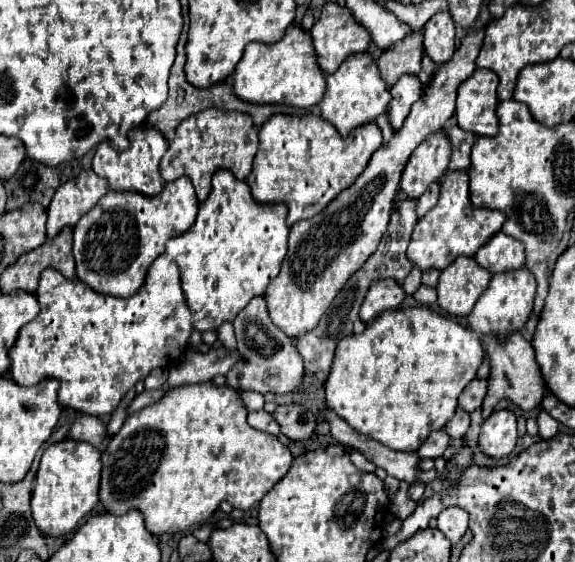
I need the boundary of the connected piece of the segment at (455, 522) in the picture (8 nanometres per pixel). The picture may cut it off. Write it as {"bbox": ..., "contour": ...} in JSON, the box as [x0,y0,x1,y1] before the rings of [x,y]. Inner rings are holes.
{"bbox":[437,507,469,545],"contour":[[[449,507],[445,511],[441,511],[441,515],[437,517],[437,527],[439,531],[453,543],[457,545],[463,535],[469,531],[469,519],[467,519],[467,511],[459,509],[459,507]]]}

